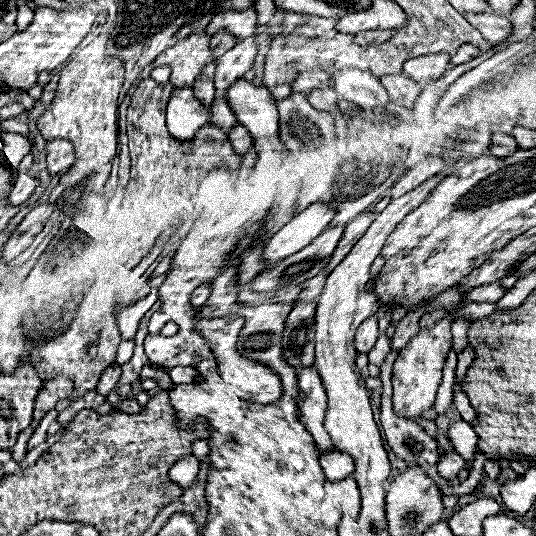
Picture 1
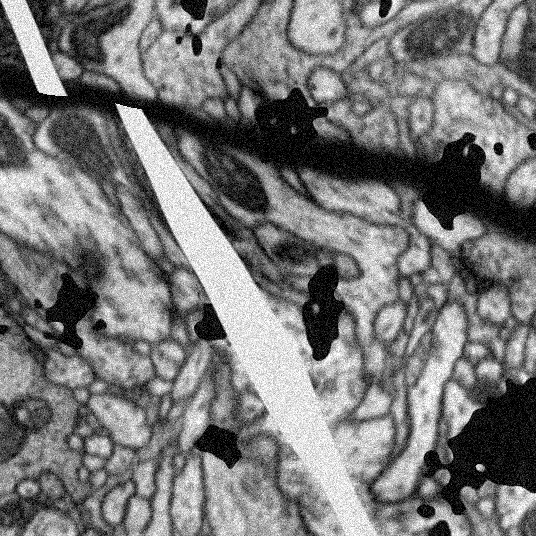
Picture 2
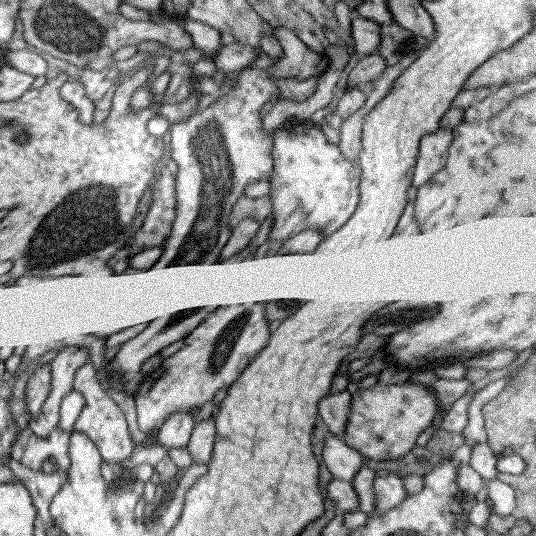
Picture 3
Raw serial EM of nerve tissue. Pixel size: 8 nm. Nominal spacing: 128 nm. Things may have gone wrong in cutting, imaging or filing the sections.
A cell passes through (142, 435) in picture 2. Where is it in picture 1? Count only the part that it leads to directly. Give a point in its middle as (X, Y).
(415, 378)

